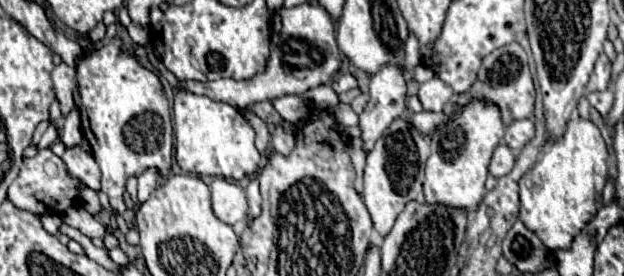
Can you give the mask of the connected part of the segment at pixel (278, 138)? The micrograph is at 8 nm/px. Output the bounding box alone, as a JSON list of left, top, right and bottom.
[272,124,294,154]

